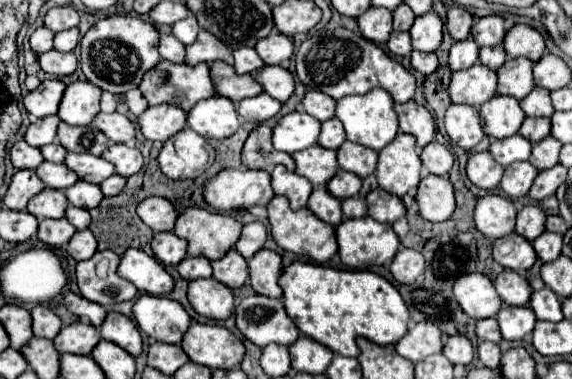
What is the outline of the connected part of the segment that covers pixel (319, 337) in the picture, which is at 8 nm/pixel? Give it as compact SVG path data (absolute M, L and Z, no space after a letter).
M291 263L279 277L287 315L295 321L301 333L323 343L331 351L357 357L355 339L367 337L377 345L395 345L409 323L409 309L401 293L381 275L371 271L337 271L313 263Z

